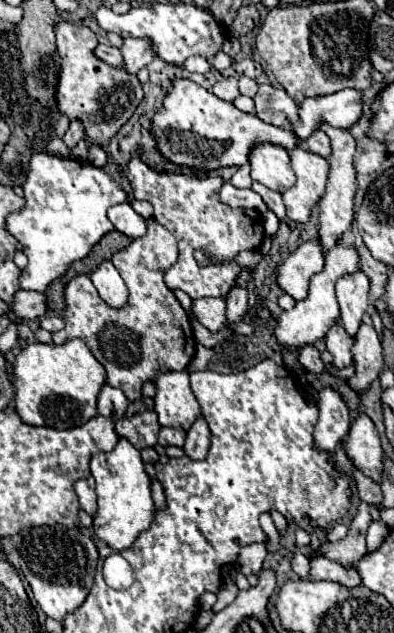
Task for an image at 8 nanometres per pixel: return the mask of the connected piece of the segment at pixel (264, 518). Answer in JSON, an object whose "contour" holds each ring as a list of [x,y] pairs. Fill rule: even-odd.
{"contour":[[[265,512],[265,514],[261,514],[259,516],[259,522],[261,522],[261,528],[263,528],[263,532],[269,536],[269,550],[271,552],[275,552],[277,550],[277,546],[279,546],[279,536],[277,536],[277,528],[275,528],[275,524],[273,524],[273,520],[271,520],[271,516]],[[273,546],[273,548],[271,548]]]}

